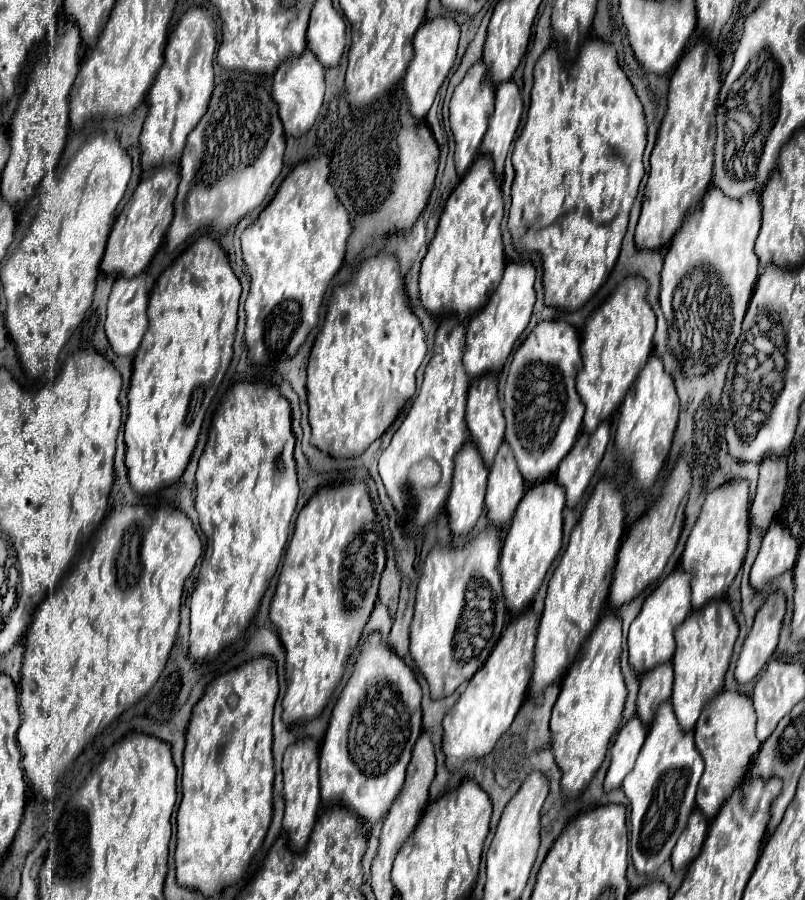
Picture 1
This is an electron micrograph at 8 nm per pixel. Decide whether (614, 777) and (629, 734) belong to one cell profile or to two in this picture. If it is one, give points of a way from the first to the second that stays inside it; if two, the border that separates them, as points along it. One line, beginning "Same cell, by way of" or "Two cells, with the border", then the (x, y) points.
Same cell, by way of (623, 756)

